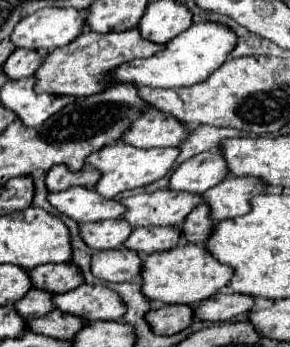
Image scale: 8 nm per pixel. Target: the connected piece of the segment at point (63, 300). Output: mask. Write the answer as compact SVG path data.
M80 285L62 295L54 295L58 309L88 321L118 321L126 315L126 303L118 293L102 285Z

